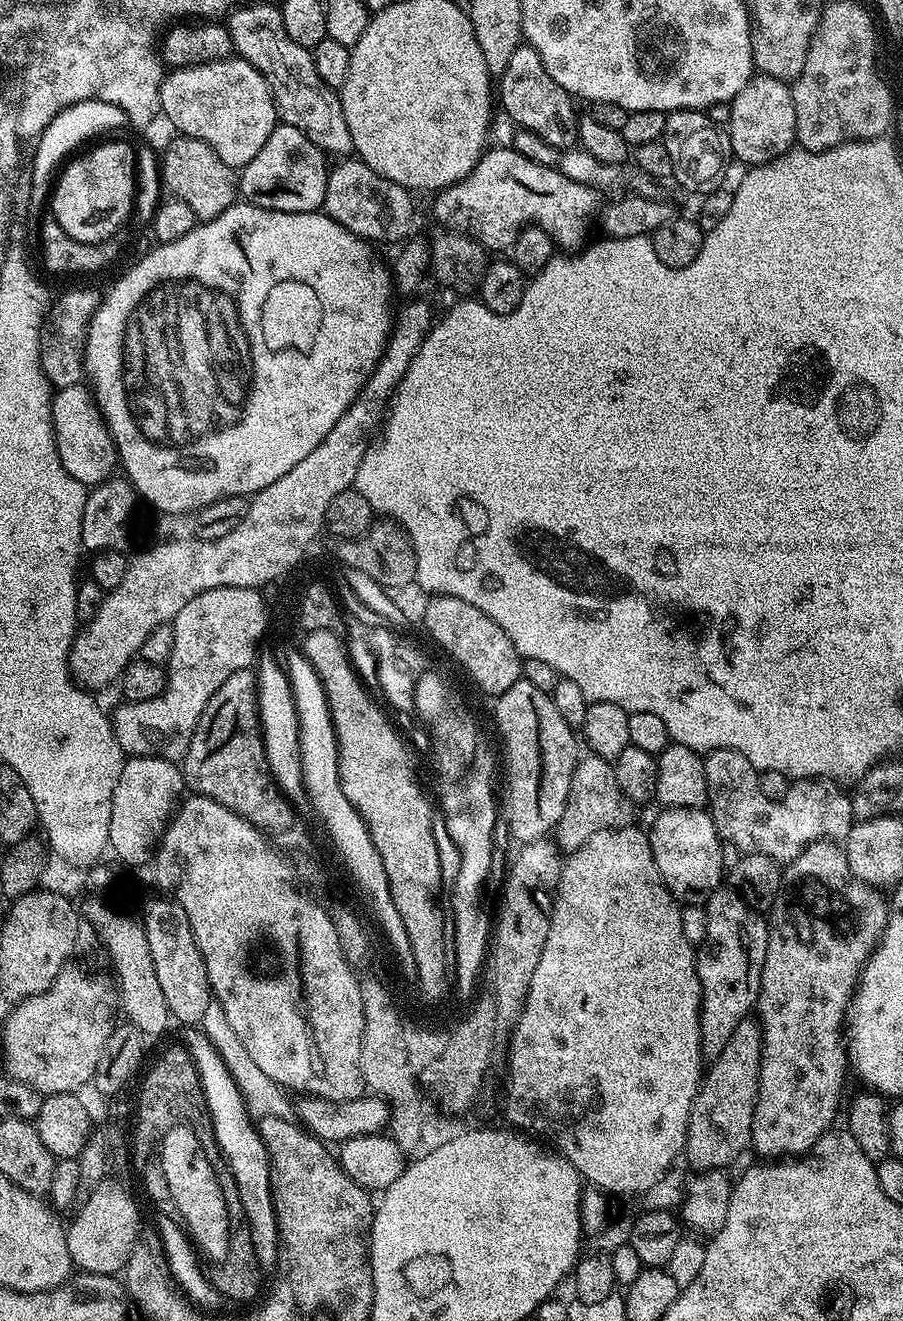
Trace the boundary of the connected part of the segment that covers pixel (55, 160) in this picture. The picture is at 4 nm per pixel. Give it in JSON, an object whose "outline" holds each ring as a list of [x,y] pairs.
{"outline":[[[101,100],[80,102],[58,114],[58,117],[50,122],[43,134],[37,137],[35,143],[37,146],[34,150],[30,170],[29,214],[36,216],[41,212],[43,204],[45,207],[51,195],[55,172],[78,150],[76,148],[80,144],[108,129],[112,130],[121,125],[124,126],[126,123],[125,112],[120,107]]]}

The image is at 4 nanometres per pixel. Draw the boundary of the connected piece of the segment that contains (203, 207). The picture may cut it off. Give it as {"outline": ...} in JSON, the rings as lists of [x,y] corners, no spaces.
{"outline":[[[177,135],[174,142],[162,153],[159,161],[160,178],[165,189],[168,188],[175,199],[186,202],[194,210],[197,221],[212,220],[222,214],[238,200],[237,169],[226,166],[218,154],[206,142],[189,136]]]}

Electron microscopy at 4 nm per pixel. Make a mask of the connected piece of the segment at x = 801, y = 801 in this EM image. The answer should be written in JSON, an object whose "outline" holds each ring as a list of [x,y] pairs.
{"outline":[[[716,748],[704,756],[704,769],[708,783],[707,807],[712,813],[712,820],[716,823],[716,830],[725,841],[740,848],[741,853],[766,854],[777,862],[787,862],[798,858],[806,846],[819,840],[843,841],[853,826],[852,797],[844,793],[839,783],[823,778],[809,778],[796,780],[789,787],[788,792],[780,800],[766,798],[758,786],[760,772],[738,750]]]}

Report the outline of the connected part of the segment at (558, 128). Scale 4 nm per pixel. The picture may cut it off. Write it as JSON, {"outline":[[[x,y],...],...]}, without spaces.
{"outline":[[[516,48],[510,62],[506,62],[506,70],[498,77],[498,104],[516,126],[538,134],[538,138],[557,150],[571,149],[577,143],[578,111],[572,105],[575,104],[573,97],[546,74],[546,66],[542,66],[542,58],[533,48]]]}

